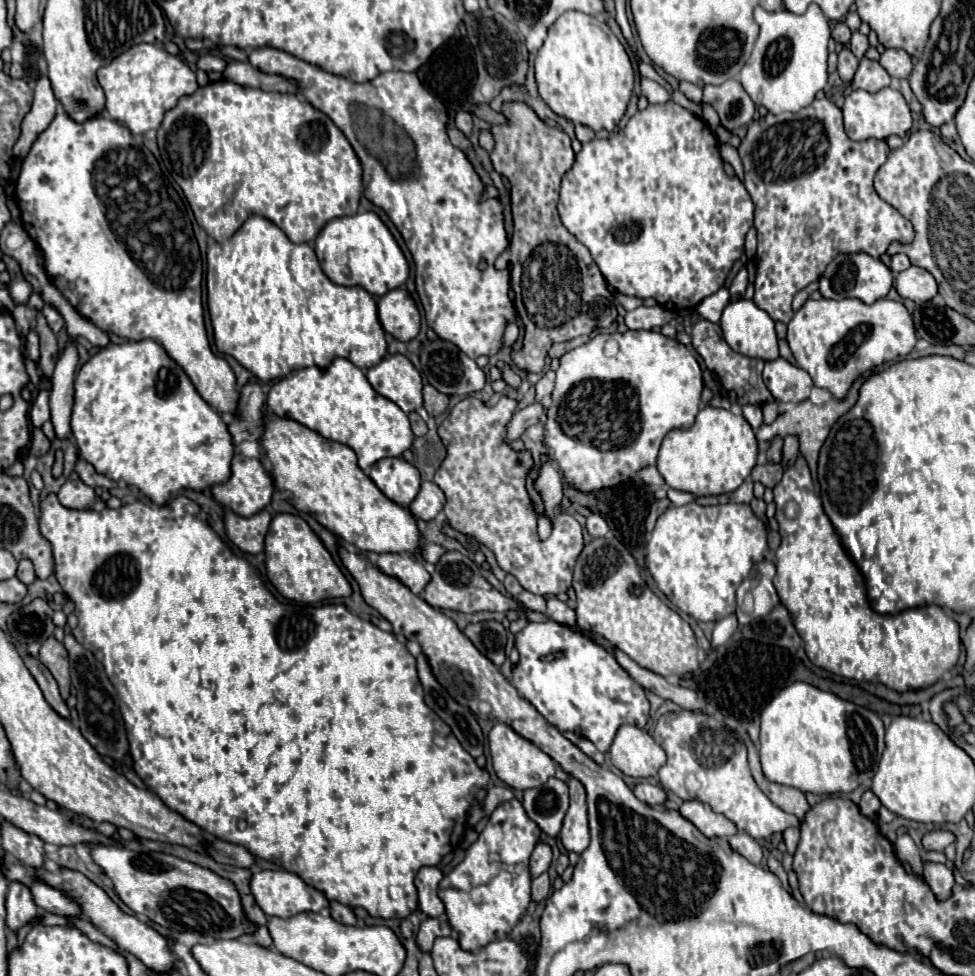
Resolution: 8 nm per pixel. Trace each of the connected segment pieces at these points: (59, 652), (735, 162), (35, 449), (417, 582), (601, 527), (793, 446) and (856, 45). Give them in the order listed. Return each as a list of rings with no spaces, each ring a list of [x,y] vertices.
[[[48,638],[38,654],[38,660],[52,672],[60,686],[60,694],[66,700],[70,696],[70,672],[68,672],[68,652],[62,642]]]
[[[722,144],[722,158],[734,166],[736,176],[742,180],[744,178],[744,170],[742,170],[742,161],[738,156],[738,150],[734,146],[730,146],[730,144]]]
[[[40,428],[32,430],[32,454],[40,456],[50,448],[50,440],[44,436],[44,432]]]
[[[380,554],[378,568],[402,580],[414,594],[422,594],[430,580],[430,574],[426,572],[424,562],[416,560],[409,554]]]
[[[590,514],[588,522],[586,522],[586,528],[588,528],[590,536],[594,536],[594,538],[596,536],[604,536],[608,532],[608,524],[600,514]]]
[[[786,436],[784,438],[784,454],[782,454],[782,466],[788,468],[792,460],[798,456],[798,436]]]
[[[852,32],[852,40],[850,40],[850,50],[854,52],[856,58],[864,58],[866,50],[868,50],[868,36],[860,34],[860,32]]]

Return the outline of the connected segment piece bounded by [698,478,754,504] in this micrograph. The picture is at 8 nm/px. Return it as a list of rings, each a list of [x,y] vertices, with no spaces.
[[[746,478],[744,484],[728,494],[718,494],[718,496],[702,496],[698,498],[698,504],[726,504],[726,502],[750,502],[754,498],[752,494],[752,480]]]

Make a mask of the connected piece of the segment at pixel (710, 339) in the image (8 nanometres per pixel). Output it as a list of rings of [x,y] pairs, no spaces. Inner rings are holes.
[[[700,320],[700,322],[696,322],[696,324],[694,324],[694,330],[692,330],[692,346],[694,346],[694,350],[696,350],[696,352],[698,352],[698,356],[700,356],[700,358],[702,358],[702,360],[704,360],[704,364],[706,364],[706,368],[710,368],[710,370],[712,370],[712,372],[716,372],[716,376],[718,376],[718,380],[720,380],[720,384],[722,384],[722,388],[724,388],[724,390],[726,390],[726,394],[728,394],[728,396],[730,396],[730,402],[732,402],[732,404],[738,404],[738,406],[742,406],[742,404],[764,404],[764,402],[766,402],[766,400],[772,400],[772,394],[770,394],[770,392],[768,392],[768,388],[766,388],[766,386],[764,386],[764,382],[762,382],[762,380],[760,380],[760,374],[762,374],[762,366],[764,366],[764,362],[762,362],[762,360],[758,360],[758,364],[756,364],[756,366],[754,366],[754,360],[752,360],[752,358],[748,358],[748,356],[742,356],[742,354],[736,354],[736,352],[734,352],[734,350],[732,350],[732,348],[730,348],[730,346],[728,346],[728,344],[726,344],[726,340],[724,340],[724,336],[722,336],[722,330],[720,330],[720,324],[712,324],[712,322],[708,322],[708,320]],[[752,366],[754,366],[754,368],[756,368],[756,370],[754,370],[754,372],[756,372],[756,384],[752,384]]]

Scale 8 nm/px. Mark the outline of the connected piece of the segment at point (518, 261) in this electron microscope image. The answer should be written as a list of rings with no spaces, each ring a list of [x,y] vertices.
[[[504,102],[502,114],[508,122],[490,128],[494,138],[490,160],[494,170],[508,176],[512,184],[512,288],[516,292],[516,310],[526,330],[524,348],[514,352],[512,360],[528,372],[542,372],[552,344],[592,334],[596,328],[608,328],[616,320],[616,306],[606,288],[606,278],[598,270],[588,248],[562,226],[556,212],[560,180],[574,164],[574,150],[568,134],[544,124],[524,102]]]

